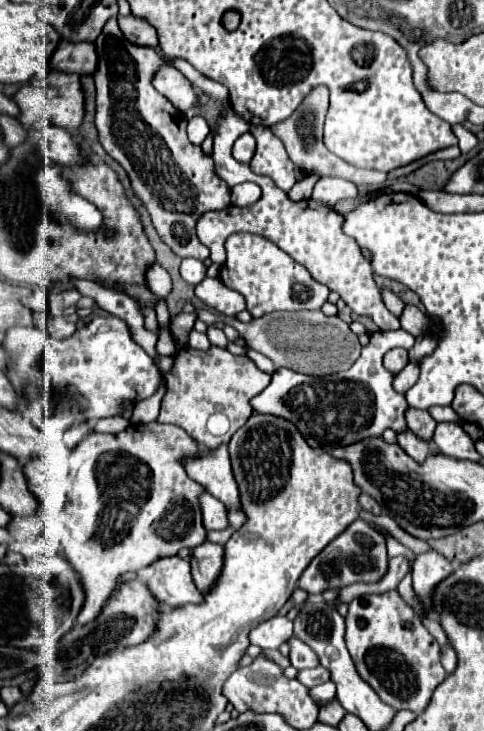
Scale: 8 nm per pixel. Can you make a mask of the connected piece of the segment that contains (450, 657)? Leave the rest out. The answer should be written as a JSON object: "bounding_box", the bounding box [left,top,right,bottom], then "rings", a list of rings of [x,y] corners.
{"bounding_box":[441,645,457,673],"rings":[[[443,645],[443,647],[441,647],[441,663],[443,663],[443,667],[445,667],[447,673],[451,673],[451,671],[455,669],[455,665],[457,665],[457,655],[455,655],[455,651],[453,651],[451,645]]]}

